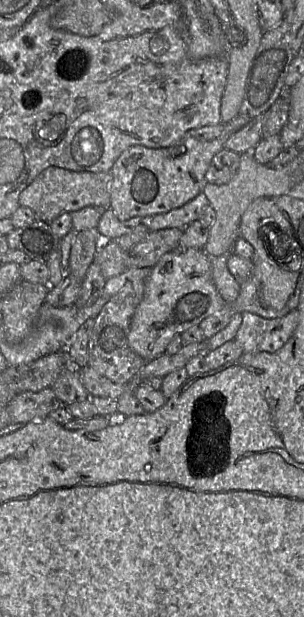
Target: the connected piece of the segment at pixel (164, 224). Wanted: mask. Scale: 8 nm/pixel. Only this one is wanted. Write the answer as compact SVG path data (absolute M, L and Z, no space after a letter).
M200 192L195 198L179 208L162 214L141 217L141 224L150 231L167 228L184 229L192 222L198 220L201 212L207 205L209 205L207 197L204 193Z

